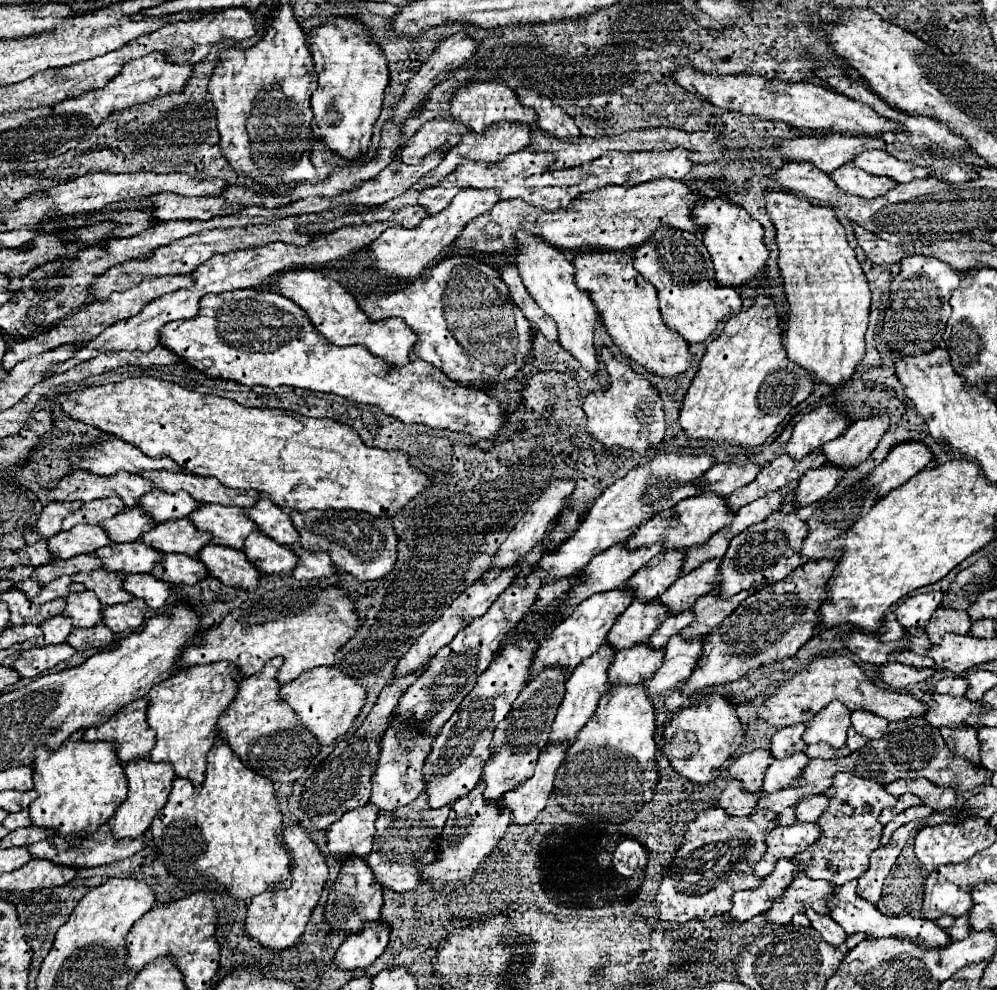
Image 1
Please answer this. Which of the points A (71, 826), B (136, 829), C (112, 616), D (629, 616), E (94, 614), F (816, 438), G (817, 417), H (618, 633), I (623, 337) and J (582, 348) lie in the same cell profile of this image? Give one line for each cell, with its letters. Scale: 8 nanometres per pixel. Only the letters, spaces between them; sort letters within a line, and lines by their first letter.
A
B
C
D H
E
F G
I
J

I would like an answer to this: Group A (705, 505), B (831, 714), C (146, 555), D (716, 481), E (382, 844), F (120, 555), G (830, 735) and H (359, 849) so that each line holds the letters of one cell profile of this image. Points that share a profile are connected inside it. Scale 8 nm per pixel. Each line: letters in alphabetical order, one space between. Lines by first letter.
A
B G
C F
D
E
H

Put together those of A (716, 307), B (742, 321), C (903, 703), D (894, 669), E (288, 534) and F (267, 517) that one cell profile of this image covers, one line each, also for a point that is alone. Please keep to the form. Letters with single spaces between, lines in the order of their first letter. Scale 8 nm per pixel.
A
B
C
D
E F

